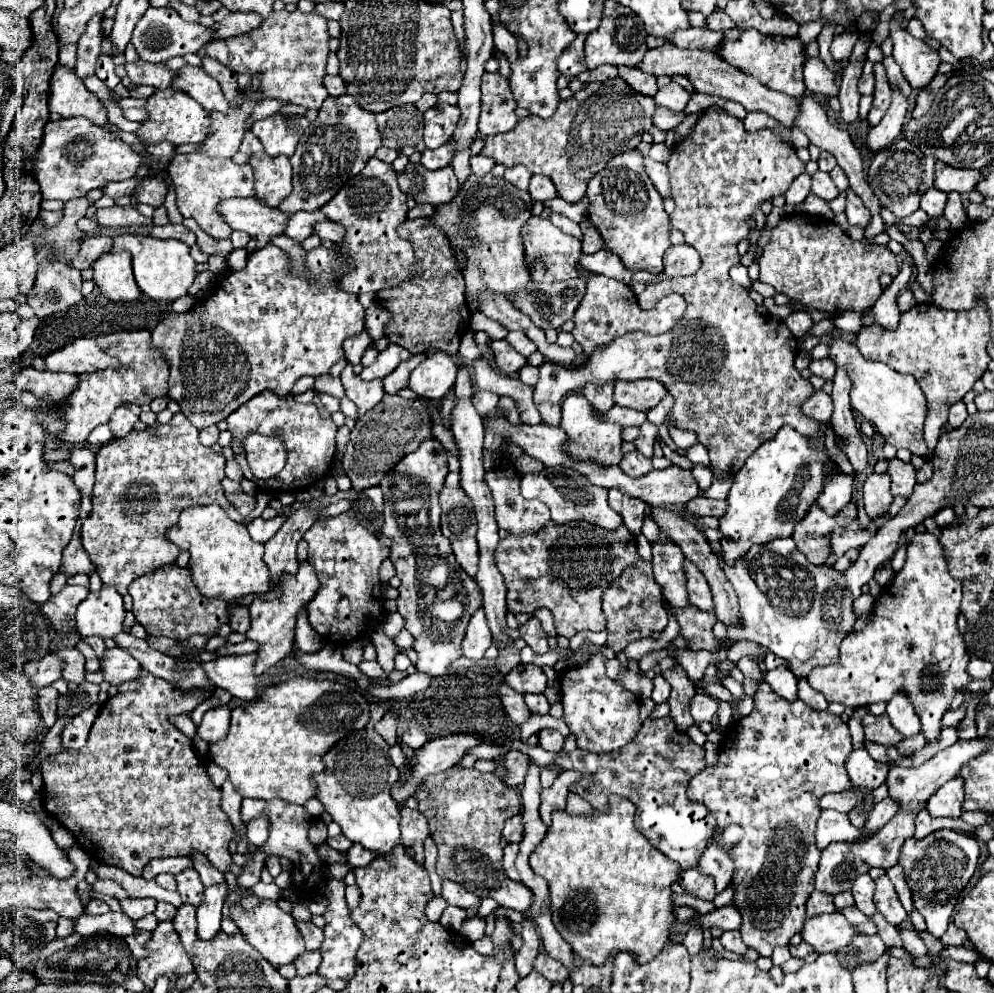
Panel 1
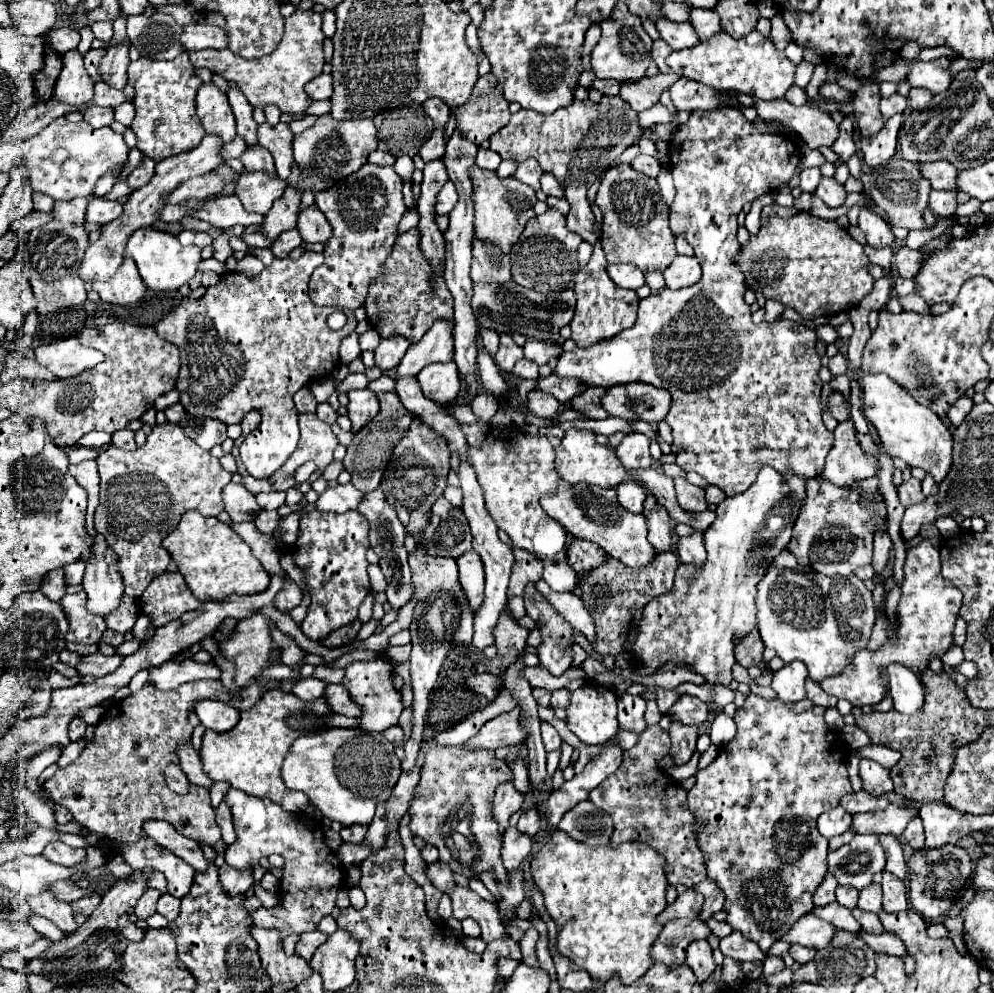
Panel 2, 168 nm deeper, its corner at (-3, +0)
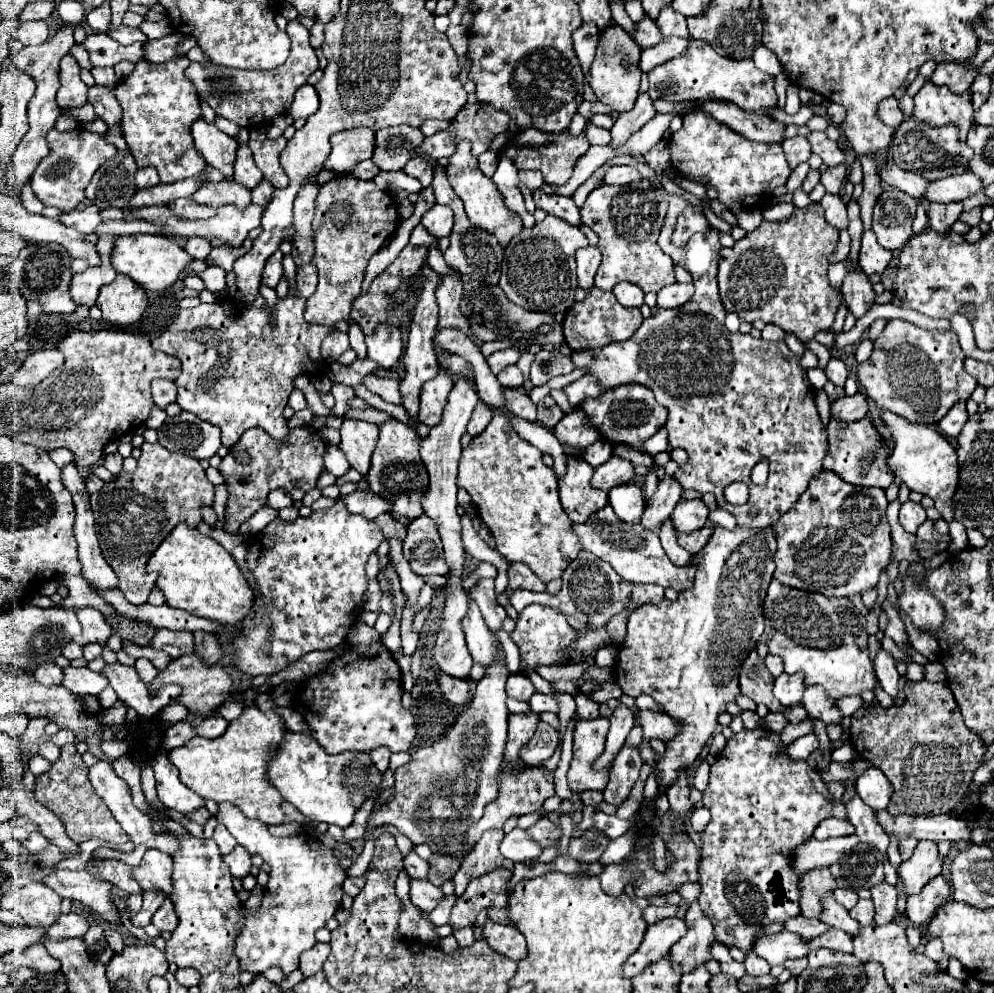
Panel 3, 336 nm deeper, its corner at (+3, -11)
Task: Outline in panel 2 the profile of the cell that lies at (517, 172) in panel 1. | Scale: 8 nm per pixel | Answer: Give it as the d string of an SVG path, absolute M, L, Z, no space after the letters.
M528 159L528 161L522 161L518 165L518 171L514 173L514 177L526 185L530 185L534 191L540 191L540 175L542 175L542 169L538 165L536 159Z

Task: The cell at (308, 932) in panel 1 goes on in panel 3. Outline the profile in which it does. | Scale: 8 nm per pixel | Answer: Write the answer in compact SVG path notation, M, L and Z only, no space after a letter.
M316 944L310 950L304 950L304 954L300 956L298 970L304 976L312 976L314 972L318 972L322 968L322 964L328 958L328 954L330 954L330 944Z

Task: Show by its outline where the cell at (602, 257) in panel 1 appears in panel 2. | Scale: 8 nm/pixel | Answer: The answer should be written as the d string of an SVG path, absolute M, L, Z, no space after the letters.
M634 263L608 265L608 275L612 277L612 281L618 287L624 287L624 289L638 289L646 283L644 273L638 271L638 267L634 267Z

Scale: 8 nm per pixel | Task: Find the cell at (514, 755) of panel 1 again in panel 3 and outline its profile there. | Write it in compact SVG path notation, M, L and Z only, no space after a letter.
M486 830L482 834L482 838L476 842L474 850L468 854L468 858L462 860L460 870L452 878L454 894L464 894L464 890L472 878L478 878L478 876L502 866L502 854L498 850L498 844L502 838L504 838L504 830Z

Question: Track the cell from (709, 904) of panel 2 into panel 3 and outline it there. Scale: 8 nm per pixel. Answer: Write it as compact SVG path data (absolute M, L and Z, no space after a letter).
M698 902L690 904L684 922L688 926L688 932L670 948L670 952L672 952L672 960L682 966L682 972L690 972L692 968L712 958L710 942L714 940L714 930L712 930L712 922L704 918L704 912L700 910Z

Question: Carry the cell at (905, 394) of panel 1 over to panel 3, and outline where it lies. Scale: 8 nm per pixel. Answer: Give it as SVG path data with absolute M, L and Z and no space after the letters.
M878 408L878 418L892 432L894 448L890 452L888 466L894 470L894 476L898 476L910 490L930 496L942 518L946 522L952 522L952 494L958 486L958 460L954 446L938 430L908 422L898 414L892 414L890 410Z

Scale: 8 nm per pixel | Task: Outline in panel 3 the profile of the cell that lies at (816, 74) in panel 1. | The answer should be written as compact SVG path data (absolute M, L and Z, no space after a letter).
M828 102L828 118L834 122L834 124L842 124L844 122L844 118L846 118L846 110L844 110L844 106L840 106L840 104L832 104L832 102Z

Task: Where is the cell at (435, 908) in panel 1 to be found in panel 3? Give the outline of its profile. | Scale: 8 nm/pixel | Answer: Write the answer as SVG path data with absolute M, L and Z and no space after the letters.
M450 894L450 898L446 896L446 900L436 908L436 910L432 910L430 912L430 920L436 924L436 926L442 926L442 924L448 924L448 918L450 918L450 910L452 910L452 906L454 906L454 902L456 902L456 896L454 894Z

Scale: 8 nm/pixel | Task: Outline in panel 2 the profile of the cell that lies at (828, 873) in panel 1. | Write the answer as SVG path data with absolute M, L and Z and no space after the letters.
M856 835L848 845L840 847L834 853L828 853L830 873L838 879L840 885L848 885L856 889L864 889L866 885L870 885L874 873L880 873L884 865L886 865L886 857L882 845L878 843L878 835Z

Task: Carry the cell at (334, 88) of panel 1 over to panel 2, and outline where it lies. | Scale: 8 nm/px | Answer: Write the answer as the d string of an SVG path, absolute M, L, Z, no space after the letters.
M318 75L316 79L306 83L306 95L310 101L322 101L322 99L330 99L332 95L332 77L330 75Z

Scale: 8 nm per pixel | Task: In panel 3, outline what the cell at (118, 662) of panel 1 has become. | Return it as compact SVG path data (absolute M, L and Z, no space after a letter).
M68 666L64 670L64 680L62 680L62 686L66 686L70 692L74 694L100 694L106 686L108 686L108 678L104 678L104 674L100 672L94 672L90 668L74 668L74 666Z

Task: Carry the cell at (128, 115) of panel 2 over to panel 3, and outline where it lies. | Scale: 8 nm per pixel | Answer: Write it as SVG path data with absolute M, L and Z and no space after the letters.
M86 103L83 107L73 109L61 109L62 113L70 112L79 122L88 122L98 118L94 111L94 107L90 103Z

